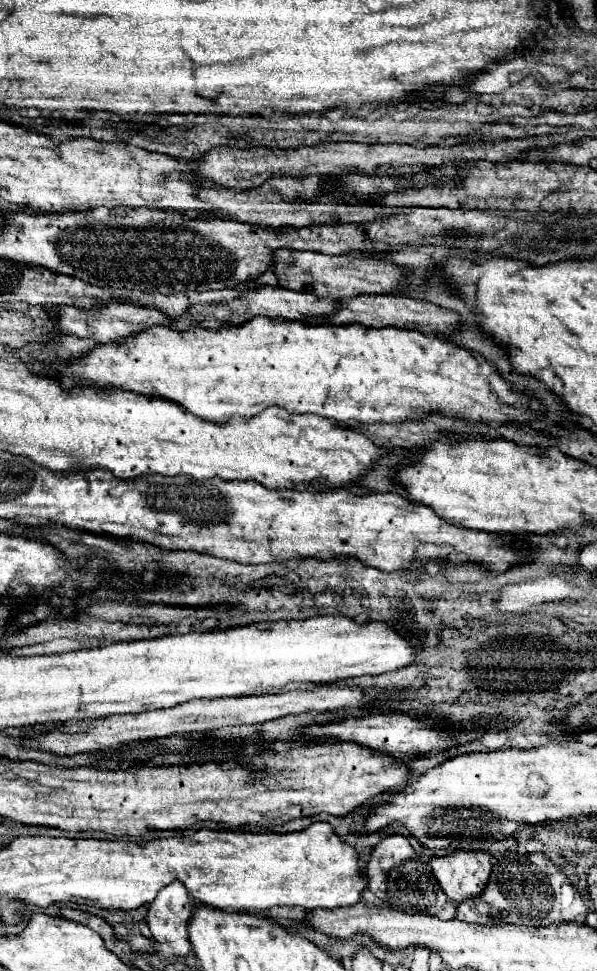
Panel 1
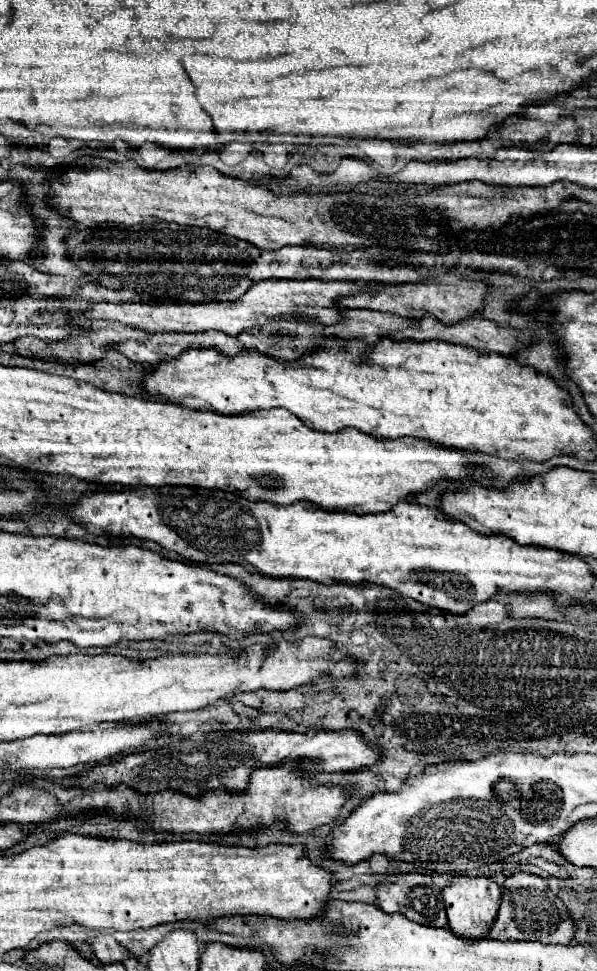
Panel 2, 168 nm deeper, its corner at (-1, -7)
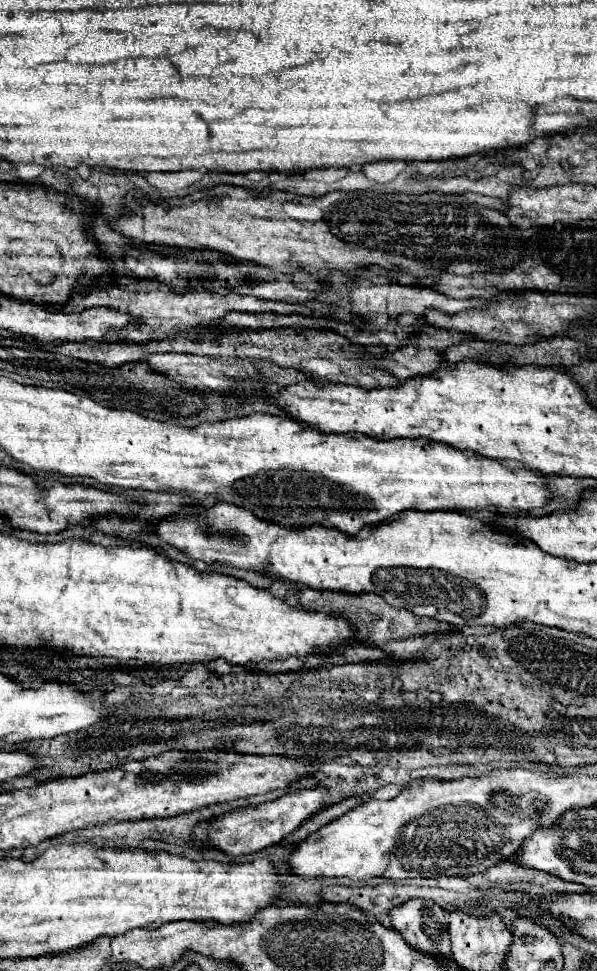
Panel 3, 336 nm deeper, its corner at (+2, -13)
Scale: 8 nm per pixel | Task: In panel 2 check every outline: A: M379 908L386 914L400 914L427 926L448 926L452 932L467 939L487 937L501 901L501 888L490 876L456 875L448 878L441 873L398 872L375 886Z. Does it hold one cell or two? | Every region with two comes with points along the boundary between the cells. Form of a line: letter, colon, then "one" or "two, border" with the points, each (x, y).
A: two, border (451, 878), (450, 882), (441, 889), (448, 925)

